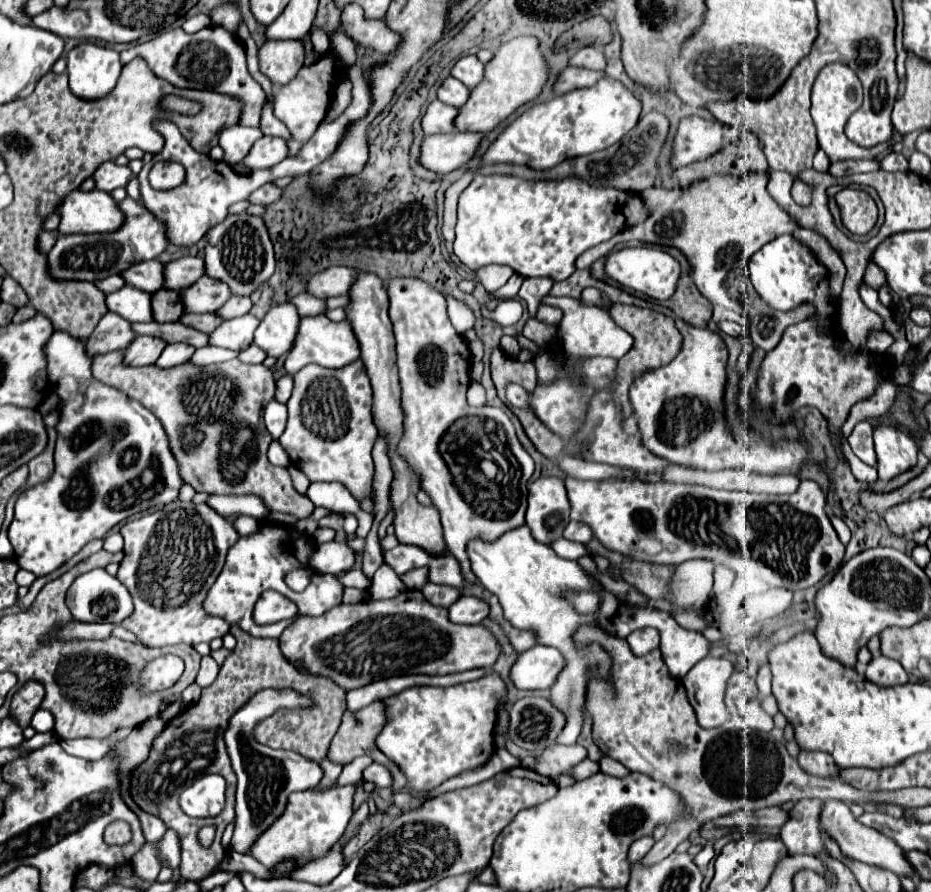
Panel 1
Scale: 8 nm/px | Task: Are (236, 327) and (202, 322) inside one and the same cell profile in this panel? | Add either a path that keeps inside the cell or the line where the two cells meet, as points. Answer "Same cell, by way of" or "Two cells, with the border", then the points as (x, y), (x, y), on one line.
Two cells, with the border (208, 335), (211, 332), (213, 332), (213, 330), (217, 328), (217, 326), (221, 322), (224, 321)

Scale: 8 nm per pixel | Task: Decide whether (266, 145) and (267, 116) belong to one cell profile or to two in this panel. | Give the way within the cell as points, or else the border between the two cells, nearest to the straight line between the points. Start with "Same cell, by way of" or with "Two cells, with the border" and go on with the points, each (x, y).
Two cells, with the border (263, 135), (279, 137), (286, 141)

